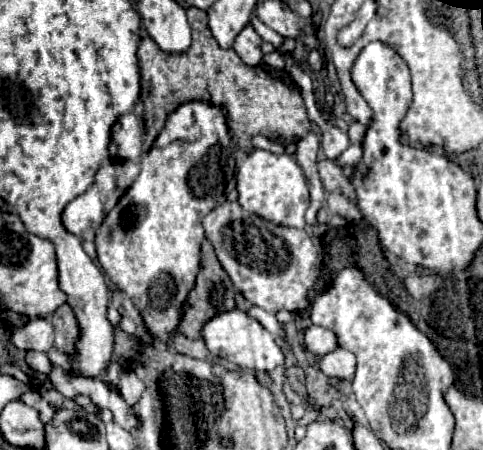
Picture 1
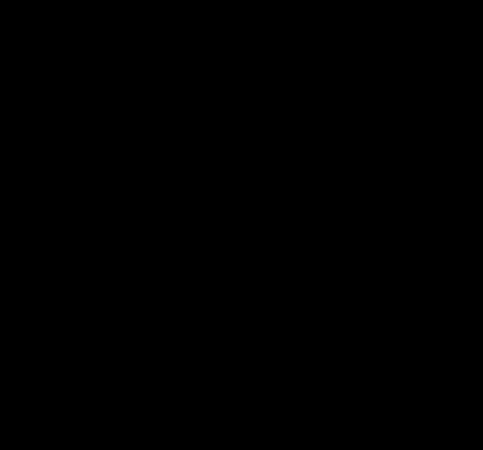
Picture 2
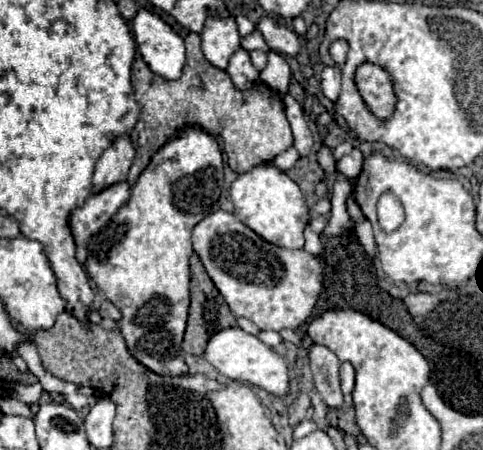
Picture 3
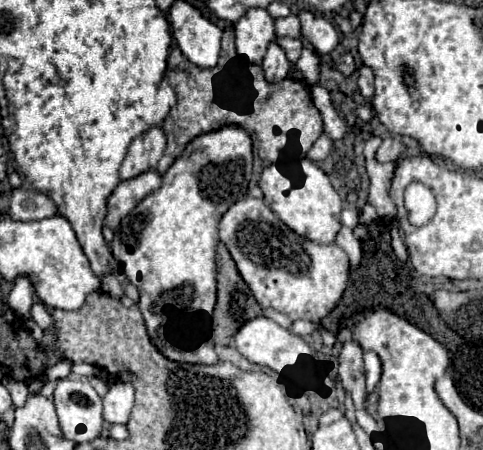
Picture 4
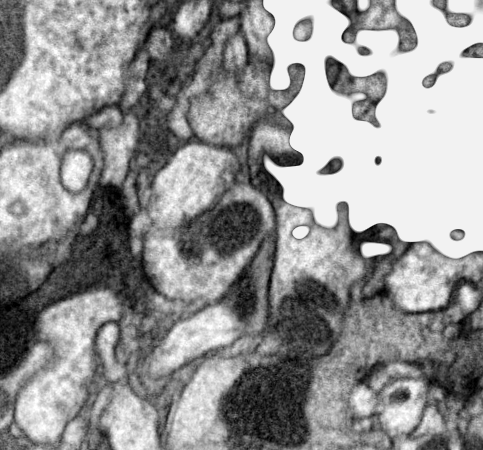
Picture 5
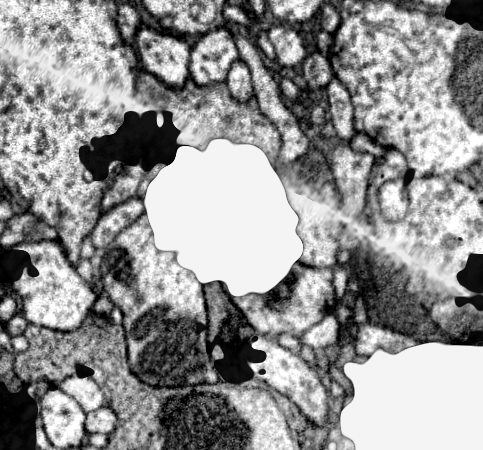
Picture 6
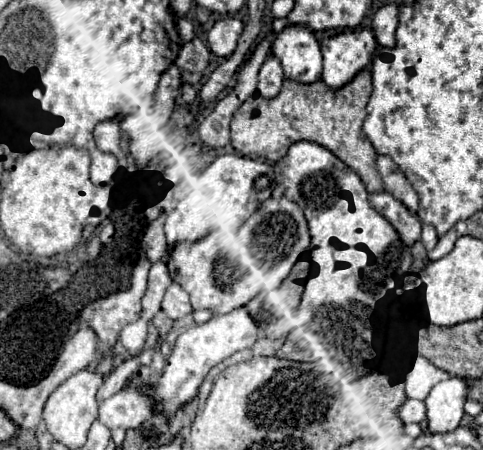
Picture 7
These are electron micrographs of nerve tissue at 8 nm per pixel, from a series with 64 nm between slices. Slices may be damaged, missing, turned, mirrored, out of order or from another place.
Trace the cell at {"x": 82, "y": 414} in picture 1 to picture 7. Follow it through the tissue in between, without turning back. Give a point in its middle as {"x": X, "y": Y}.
{"x": 444, "y": 406}

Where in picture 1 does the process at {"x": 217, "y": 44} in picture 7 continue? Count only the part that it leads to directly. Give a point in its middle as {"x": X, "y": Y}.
{"x": 278, "y": 16}

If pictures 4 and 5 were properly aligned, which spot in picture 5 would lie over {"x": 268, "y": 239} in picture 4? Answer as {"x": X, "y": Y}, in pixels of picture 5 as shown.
{"x": 224, "y": 221}

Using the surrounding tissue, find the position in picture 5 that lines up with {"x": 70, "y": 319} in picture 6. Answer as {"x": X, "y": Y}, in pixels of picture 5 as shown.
{"x": 404, "y": 302}

